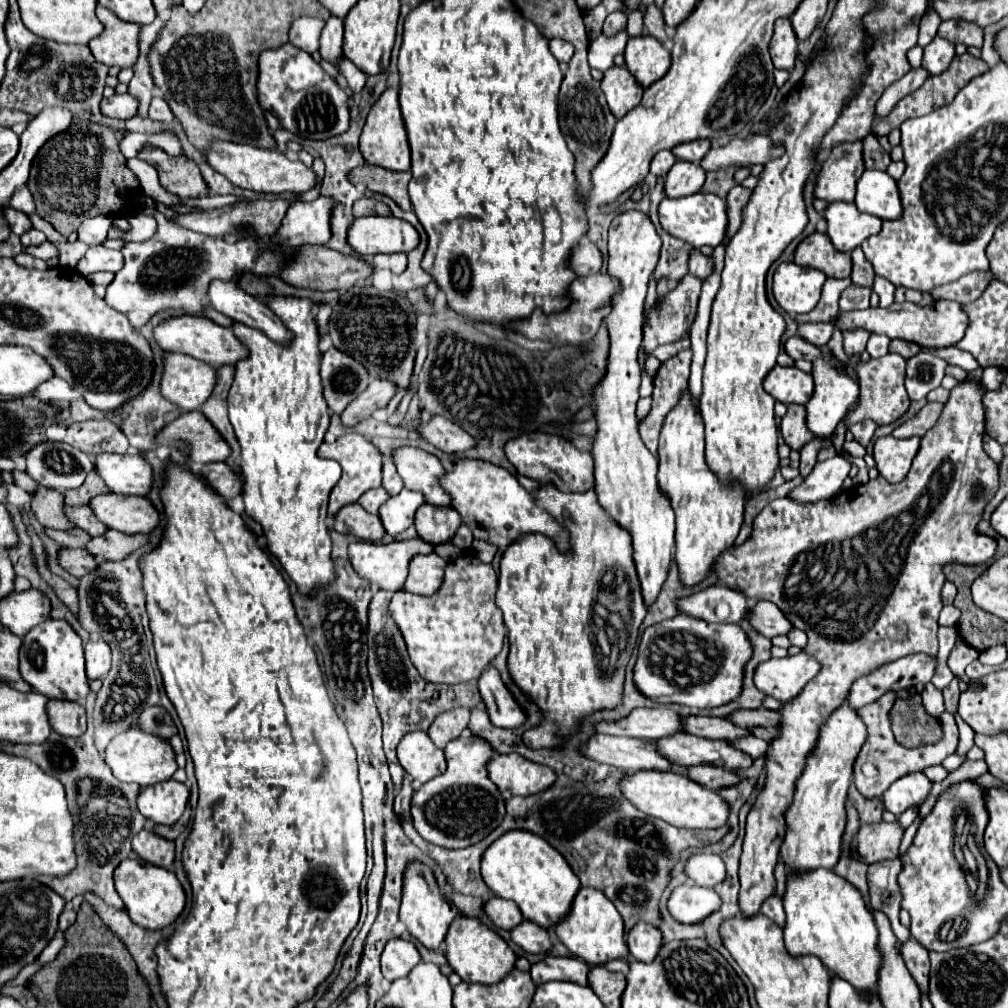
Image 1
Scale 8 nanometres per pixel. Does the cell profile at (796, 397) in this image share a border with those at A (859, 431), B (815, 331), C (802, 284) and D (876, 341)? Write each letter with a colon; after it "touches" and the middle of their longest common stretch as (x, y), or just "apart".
A: apart
B: apart
C: apart
D: apart

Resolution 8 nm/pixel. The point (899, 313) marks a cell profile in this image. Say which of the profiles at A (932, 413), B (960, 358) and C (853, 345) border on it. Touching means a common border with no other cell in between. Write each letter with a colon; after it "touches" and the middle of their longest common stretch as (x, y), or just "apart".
A: apart
B: touches (938, 347)
C: touches (857, 328)

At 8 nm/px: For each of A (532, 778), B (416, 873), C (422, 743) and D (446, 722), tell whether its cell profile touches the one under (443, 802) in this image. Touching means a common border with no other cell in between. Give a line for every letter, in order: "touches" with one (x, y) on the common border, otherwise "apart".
A: touches (491, 780)
B: apart
C: touches (444, 769)
D: touches (453, 739)

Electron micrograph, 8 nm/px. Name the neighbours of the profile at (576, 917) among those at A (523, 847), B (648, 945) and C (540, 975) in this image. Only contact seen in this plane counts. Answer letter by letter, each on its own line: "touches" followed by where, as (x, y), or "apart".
A: touches (568, 909)
B: touches (626, 943)
C: touches (583, 960)

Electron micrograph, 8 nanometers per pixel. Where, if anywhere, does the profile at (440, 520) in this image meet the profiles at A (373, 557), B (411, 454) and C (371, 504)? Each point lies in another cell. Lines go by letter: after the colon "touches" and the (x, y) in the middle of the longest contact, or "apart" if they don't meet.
A: touches (426, 541)
B: touches (437, 505)
C: apart

